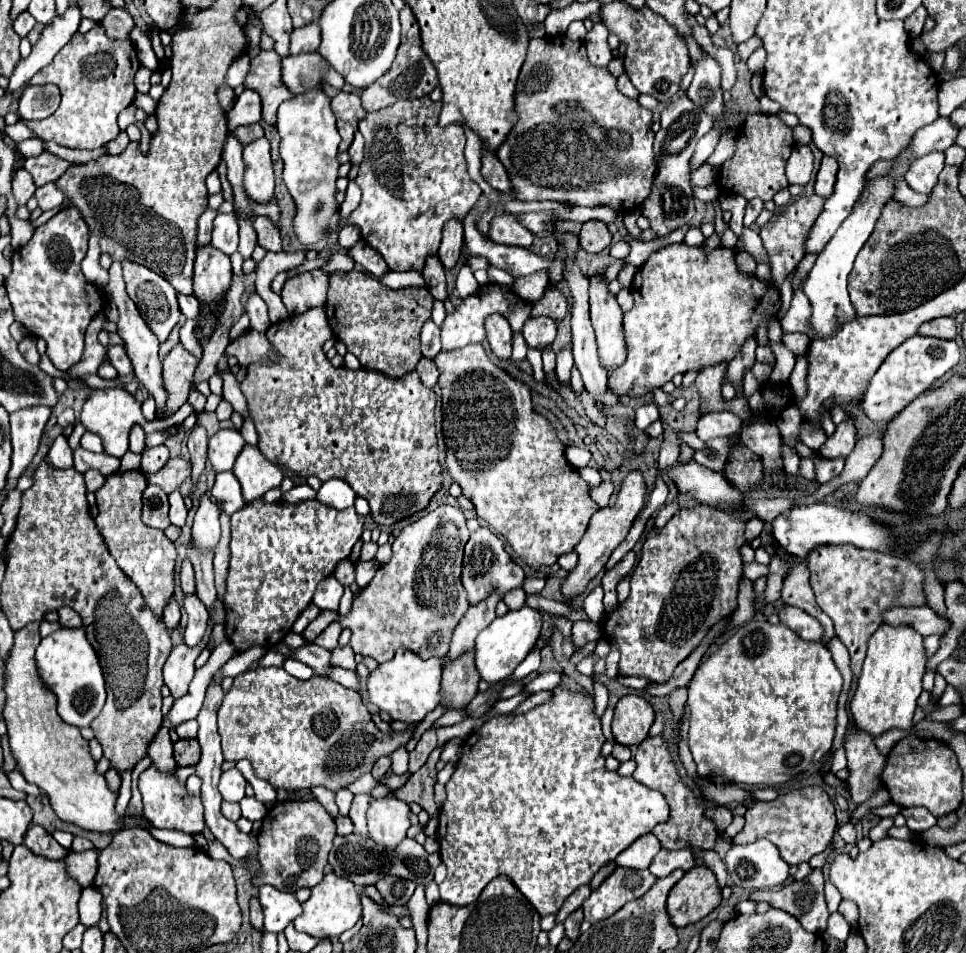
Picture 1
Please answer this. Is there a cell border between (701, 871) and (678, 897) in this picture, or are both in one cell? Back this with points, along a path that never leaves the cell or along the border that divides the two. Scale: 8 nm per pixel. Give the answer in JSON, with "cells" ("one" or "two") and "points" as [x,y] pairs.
{"cells":"one","points":[[686,880]]}

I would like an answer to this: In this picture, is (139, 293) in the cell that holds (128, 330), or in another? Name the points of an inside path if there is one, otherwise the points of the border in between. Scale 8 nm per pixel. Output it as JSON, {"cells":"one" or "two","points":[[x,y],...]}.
{"cells":"two","points":[[122,263],[122,275],[129,298],[136,304],[150,331],[159,339],[160,345]]}

